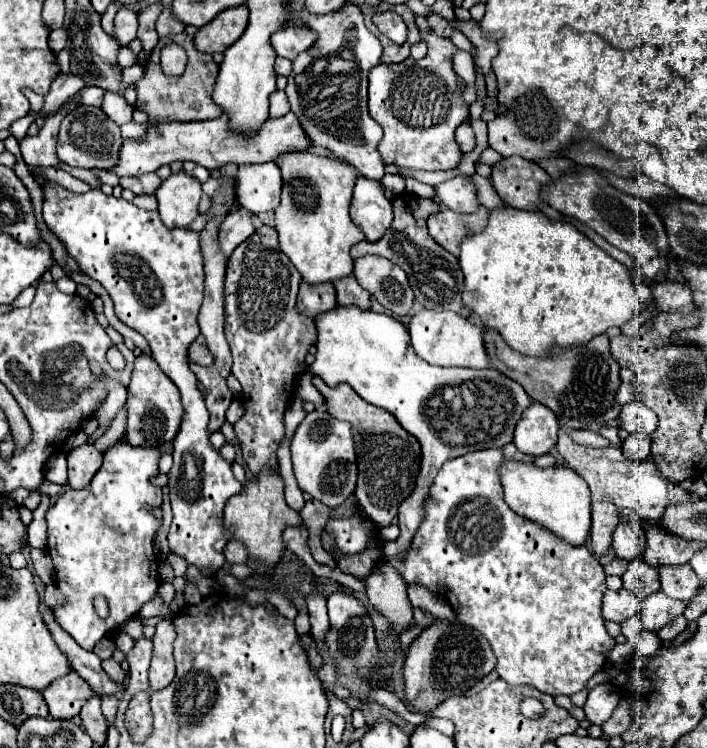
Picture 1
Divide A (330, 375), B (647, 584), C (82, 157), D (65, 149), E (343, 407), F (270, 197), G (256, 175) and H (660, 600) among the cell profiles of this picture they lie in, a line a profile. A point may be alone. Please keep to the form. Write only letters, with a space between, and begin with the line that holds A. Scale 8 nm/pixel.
A
B
C D
E
F G
H

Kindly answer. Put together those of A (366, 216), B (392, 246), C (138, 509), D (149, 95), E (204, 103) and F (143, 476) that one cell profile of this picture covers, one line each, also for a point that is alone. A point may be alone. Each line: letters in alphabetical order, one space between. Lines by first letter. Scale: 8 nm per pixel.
A
B
C F
D E

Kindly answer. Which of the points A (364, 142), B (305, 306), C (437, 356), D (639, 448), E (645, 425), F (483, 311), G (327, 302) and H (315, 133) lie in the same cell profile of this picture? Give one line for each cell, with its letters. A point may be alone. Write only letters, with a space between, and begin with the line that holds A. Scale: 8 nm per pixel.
A H
B G
C
D
E
F

